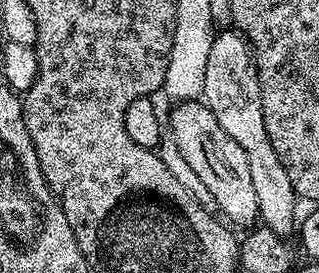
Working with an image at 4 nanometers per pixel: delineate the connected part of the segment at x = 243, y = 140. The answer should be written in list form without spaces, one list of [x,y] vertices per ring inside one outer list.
[[[233,28],[215,33],[207,59],[202,100],[216,116],[220,128],[243,149],[255,188],[257,210],[263,225],[277,235],[288,238],[296,230],[296,204],[298,197],[292,188],[287,169],[276,156],[276,150],[268,140],[264,125],[263,102],[260,100],[258,71],[253,64],[253,53],[248,41]]]

